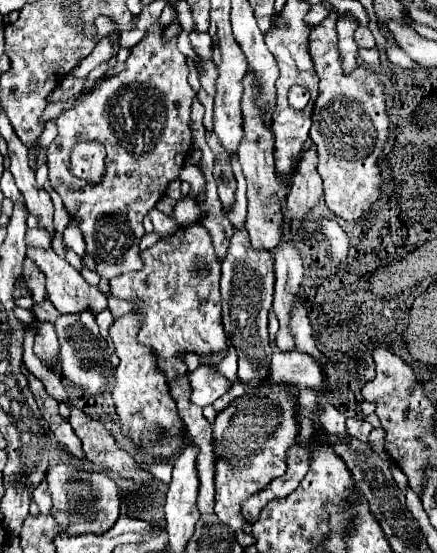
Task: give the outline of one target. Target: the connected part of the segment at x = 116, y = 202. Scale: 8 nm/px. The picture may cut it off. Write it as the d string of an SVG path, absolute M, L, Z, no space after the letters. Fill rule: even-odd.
M158 21L152 23L152 25L146 29L144 39L142 39L136 47L132 47L130 57L128 57L128 61L126 61L126 65L124 65L124 71L120 71L120 73L114 75L114 77L104 77L102 81L98 81L98 85L96 85L88 95L84 95L82 101L78 101L72 109L68 109L64 115L60 115L60 119L58 119L58 137L54 139L54 143L50 145L50 149L48 149L48 153L46 153L46 157L48 157L46 163L48 163L48 169L50 169L50 185L52 185L52 189L62 197L62 201L64 201L64 209L66 209L66 213L68 213L68 217L70 217L68 225L70 225L70 223L76 223L76 225L80 227L80 231L82 231L82 235L84 235L84 241L86 241L86 253L94 257L94 261L96 261L96 273L98 273L100 277L106 277L106 279L114 279L114 277L120 277L122 273L130 273L130 271L140 271L140 269L144 267L144 261L142 261L142 257L140 257L140 247L138 247L138 245L140 245L140 239L144 237L142 219L156 207L156 203L158 203L158 199L164 195L168 183L174 181L174 179L178 179L180 169L182 169L182 165L184 165L184 157L186 157L186 153L188 153L190 147L192 147L190 105L192 105L192 99L194 99L194 91L192 91L192 87L190 87L190 83L188 83L188 65L186 65L186 57L176 49L176 37L164 39L164 31L166 31L164 25L160 25ZM88 139L98 139L98 141L102 141L104 147L106 147L106 151L108 151L108 155L106 155L106 181L102 181L102 185L94 185L94 189L86 189L86 185L82 185L82 181L78 181L76 177L70 177L70 169L68 169L68 163L70 163L70 149L72 149L78 141L88 141Z

